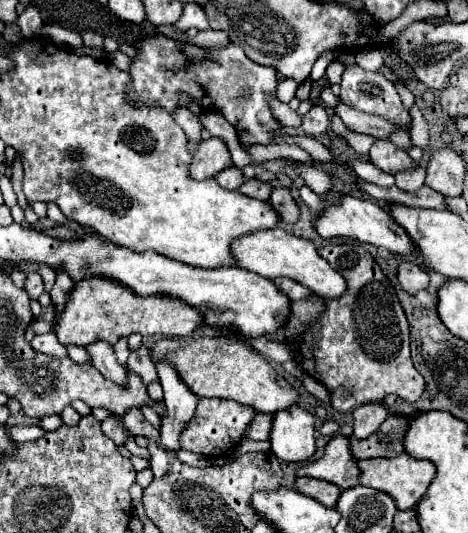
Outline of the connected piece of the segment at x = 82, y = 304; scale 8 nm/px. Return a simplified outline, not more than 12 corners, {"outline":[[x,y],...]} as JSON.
{"outline":[[112,281],[74,285],[62,345],[130,333],[190,337],[204,317],[184,301],[136,297]]}

